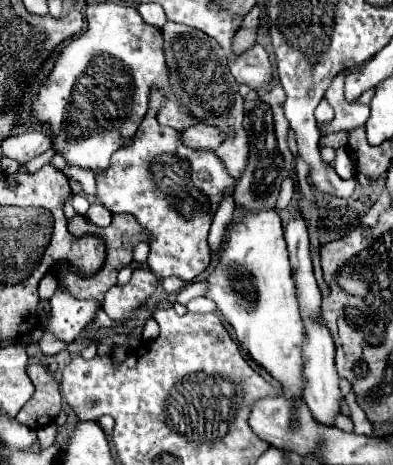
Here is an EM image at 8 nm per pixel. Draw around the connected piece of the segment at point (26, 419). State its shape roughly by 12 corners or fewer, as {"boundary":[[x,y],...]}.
{"boundary":[[41,362],[27,374],[35,386],[19,410],[23,426],[39,430],[61,412],[59,386]]}

